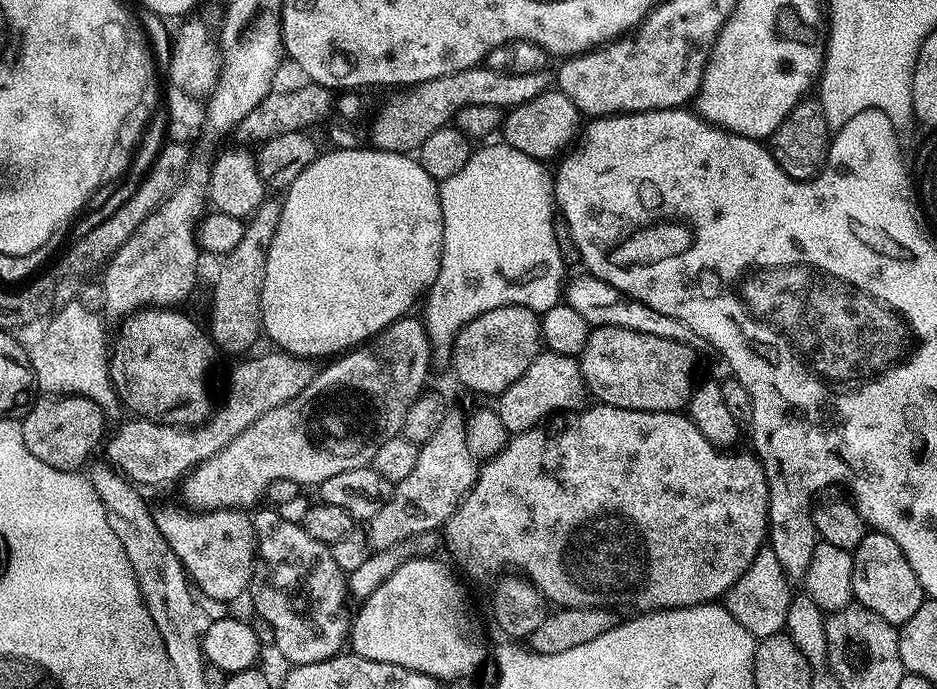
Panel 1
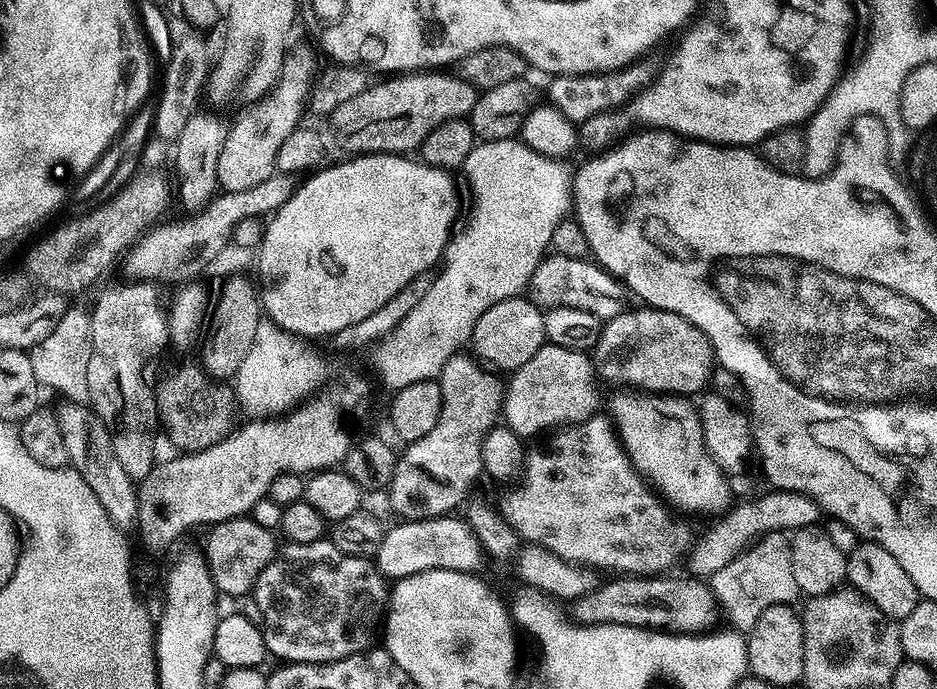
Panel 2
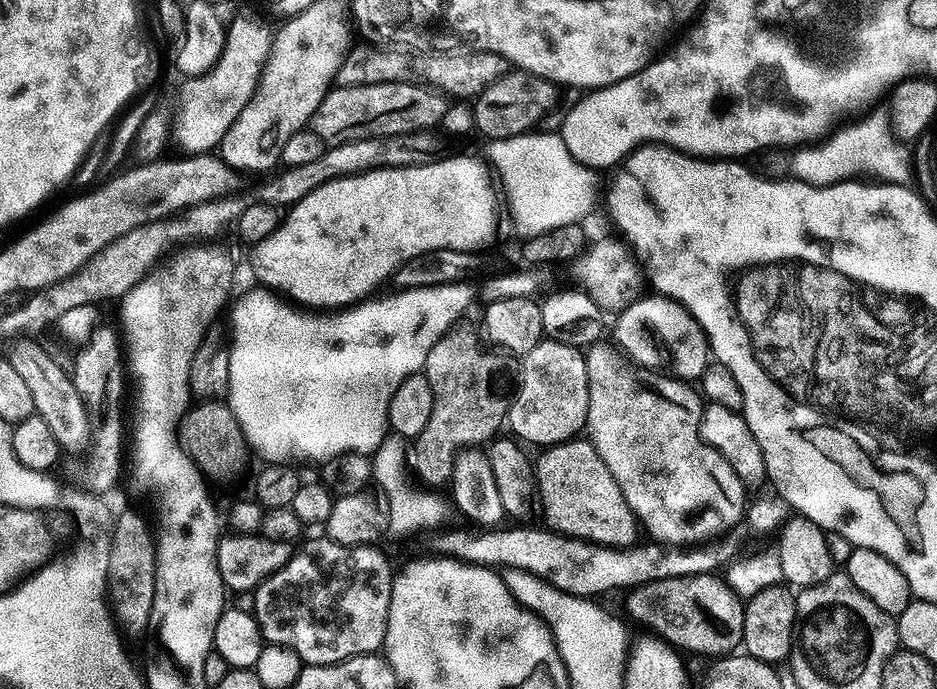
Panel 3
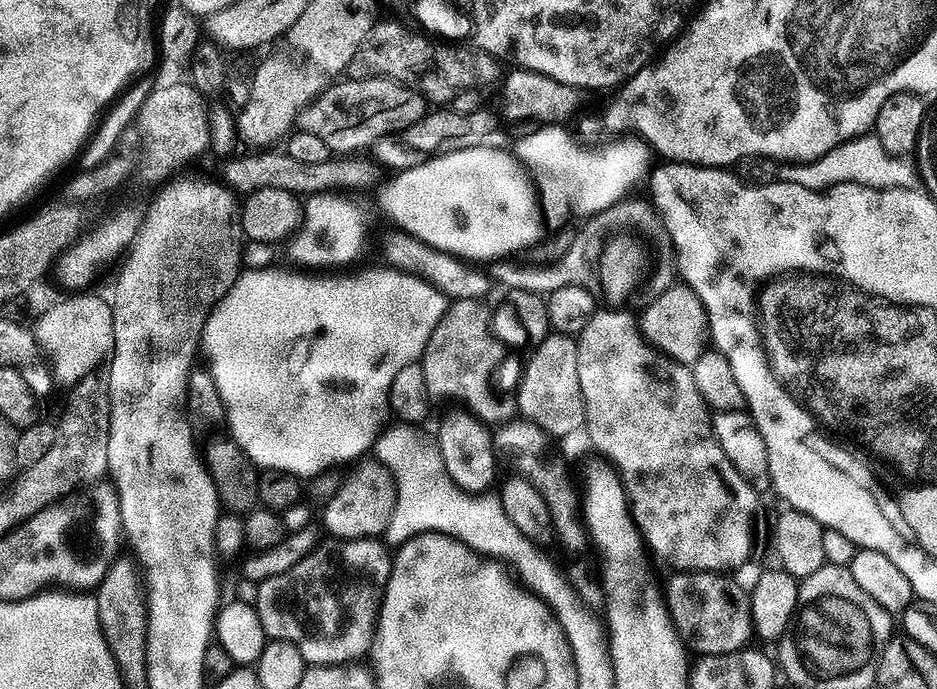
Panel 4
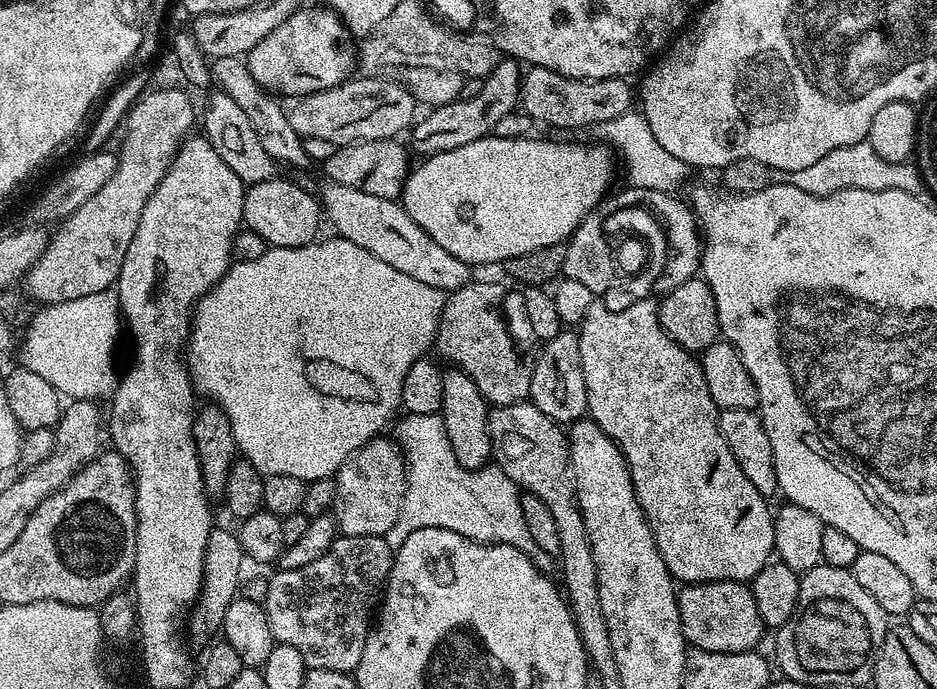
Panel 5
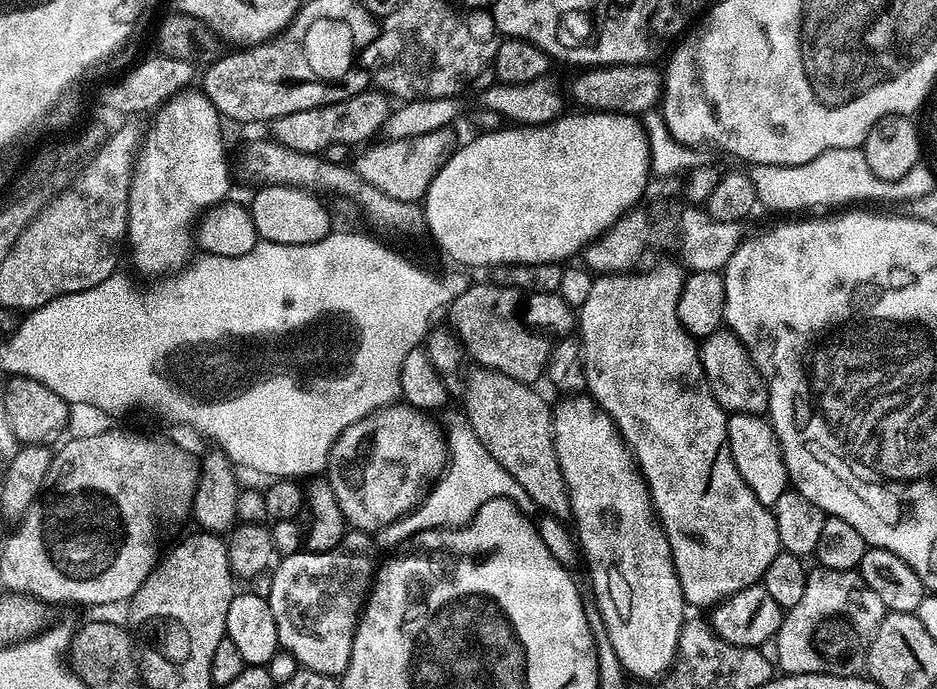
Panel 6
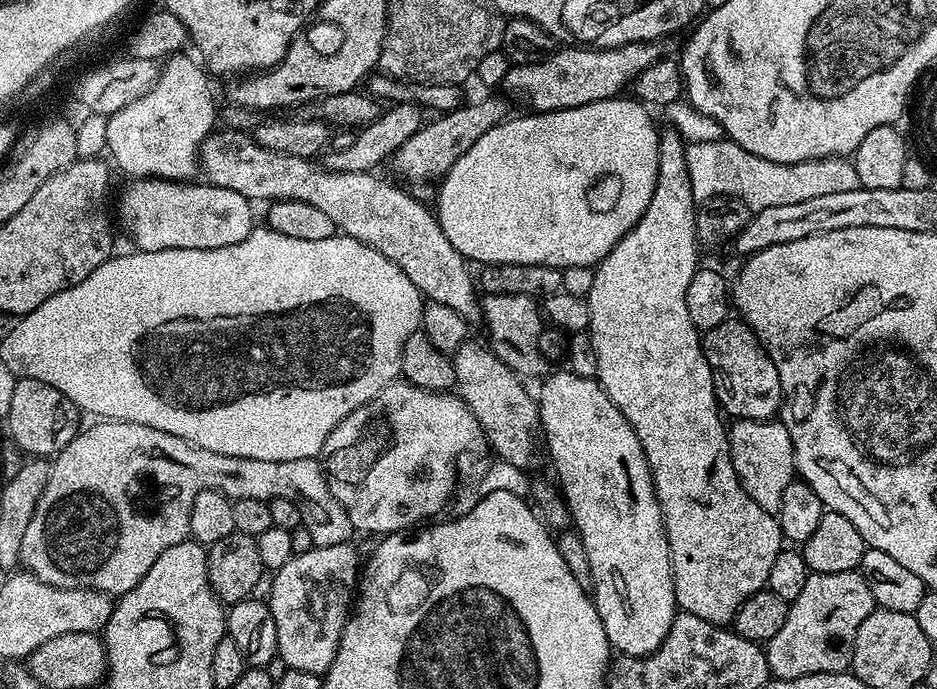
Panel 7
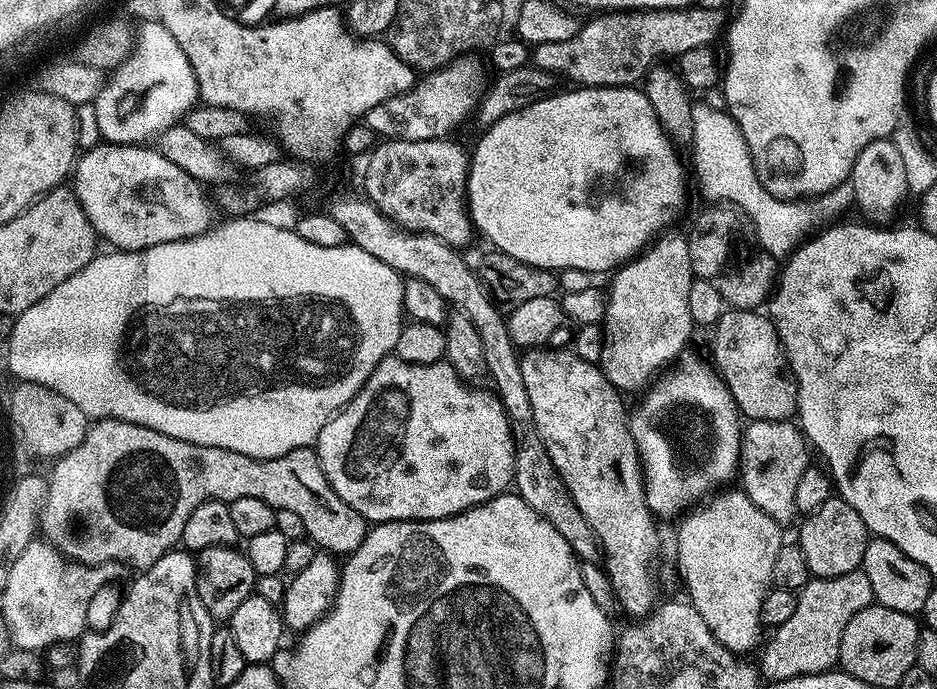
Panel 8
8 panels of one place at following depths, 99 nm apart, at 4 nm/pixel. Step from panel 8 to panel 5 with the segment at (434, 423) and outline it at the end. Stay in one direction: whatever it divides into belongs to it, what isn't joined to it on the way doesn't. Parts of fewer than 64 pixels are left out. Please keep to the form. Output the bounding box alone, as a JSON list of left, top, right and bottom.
[334,434,406,537]

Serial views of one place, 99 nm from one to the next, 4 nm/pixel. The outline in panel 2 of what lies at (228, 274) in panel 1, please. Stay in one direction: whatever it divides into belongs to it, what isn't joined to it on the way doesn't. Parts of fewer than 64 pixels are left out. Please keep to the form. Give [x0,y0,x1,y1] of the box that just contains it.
[203,276,262,377]

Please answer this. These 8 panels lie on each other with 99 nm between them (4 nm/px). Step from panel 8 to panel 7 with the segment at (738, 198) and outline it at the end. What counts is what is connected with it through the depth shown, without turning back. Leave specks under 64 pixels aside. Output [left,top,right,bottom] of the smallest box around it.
[686,138,860,210]

